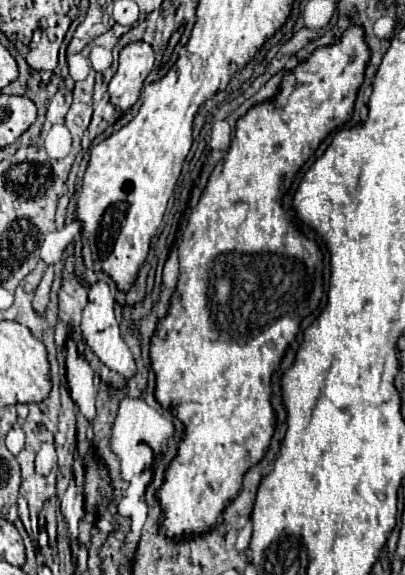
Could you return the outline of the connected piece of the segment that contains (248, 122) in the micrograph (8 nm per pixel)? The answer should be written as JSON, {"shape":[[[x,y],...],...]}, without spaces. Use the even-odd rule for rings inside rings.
{"shape":[[[348,27],[348,31],[344,31],[344,35],[336,43],[332,43],[328,47],[318,47],[306,61],[300,61],[290,73],[284,75],[280,91],[274,99],[254,105],[252,109],[248,109],[246,115],[242,115],[238,119],[236,133],[234,133],[234,139],[230,143],[228,153],[220,161],[218,171],[210,175],[208,185],[206,185],[198,205],[192,209],[192,215],[188,219],[188,227],[186,227],[182,243],[178,247],[178,255],[180,255],[180,277],[178,277],[178,287],[176,287],[176,299],[178,301],[172,301],[168,317],[164,317],[158,323],[156,337],[152,337],[152,345],[150,345],[152,369],[156,373],[156,399],[160,401],[160,405],[164,409],[170,409],[186,425],[186,437],[178,447],[178,455],[174,457],[170,467],[166,469],[164,485],[156,493],[162,509],[164,509],[162,531],[166,535],[200,533],[200,531],[206,531],[212,525],[216,525],[222,519],[222,509],[238,495],[238,491],[242,487],[244,473],[264,457],[264,453],[270,445],[270,439],[272,439],[272,433],[274,433],[274,427],[272,427],[274,425],[274,409],[272,409],[272,403],[270,403],[272,373],[280,367],[280,361],[282,361],[284,353],[288,351],[290,343],[296,339],[296,333],[300,329],[300,319],[304,315],[310,315],[312,311],[316,311],[316,307],[320,303],[320,297],[322,297],[322,251],[320,251],[320,247],[314,239],[304,237],[300,233],[300,229],[290,221],[290,217],[280,211],[282,209],[280,207],[282,189],[292,185],[294,175],[290,175],[290,173],[296,173],[314,155],[318,145],[336,127],[342,127],[344,123],[350,121],[358,89],[362,87],[362,81],[364,81],[364,71],[368,67],[368,59],[370,59],[370,51],[368,51],[368,45],[364,43],[364,31],[360,31],[360,27]]]}

